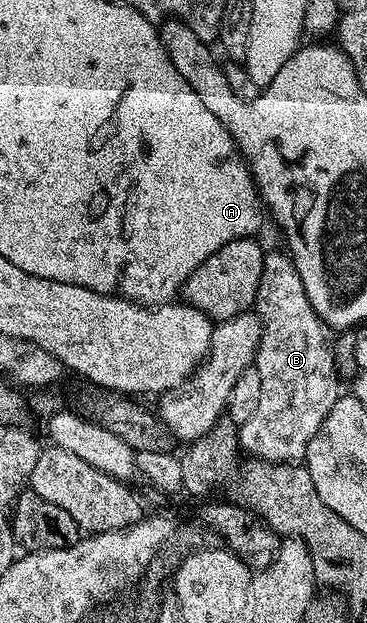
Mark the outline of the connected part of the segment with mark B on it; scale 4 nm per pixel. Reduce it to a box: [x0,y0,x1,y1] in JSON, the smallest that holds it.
[238,251,340,464]

